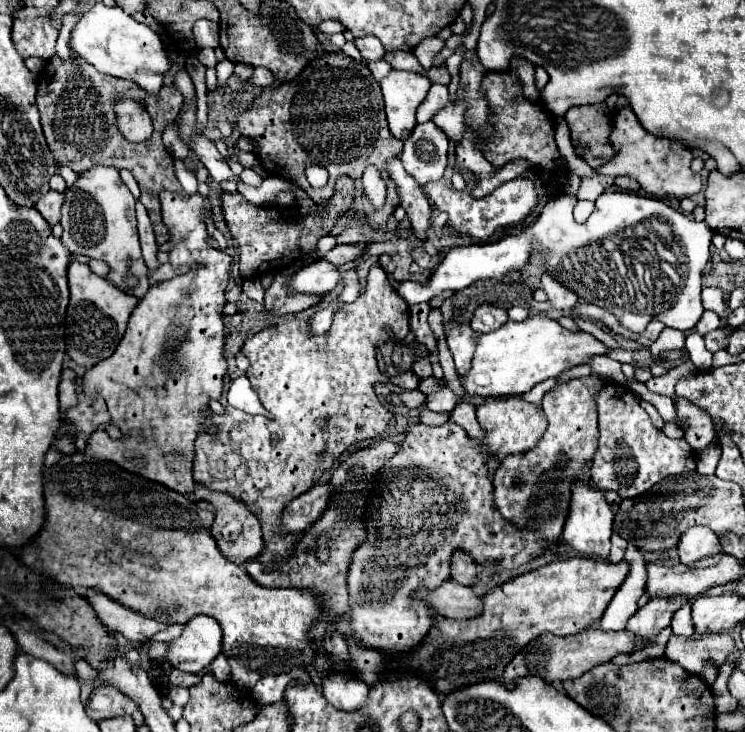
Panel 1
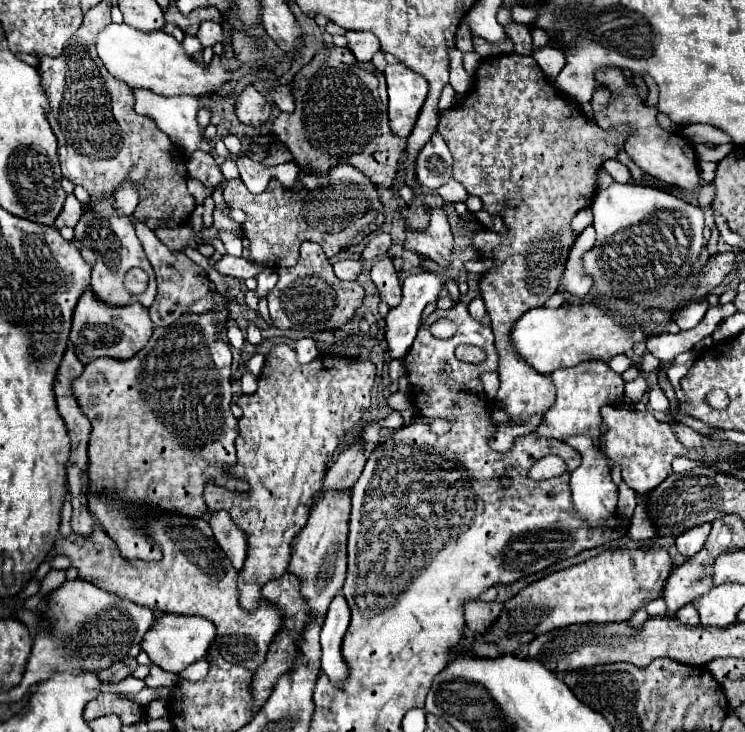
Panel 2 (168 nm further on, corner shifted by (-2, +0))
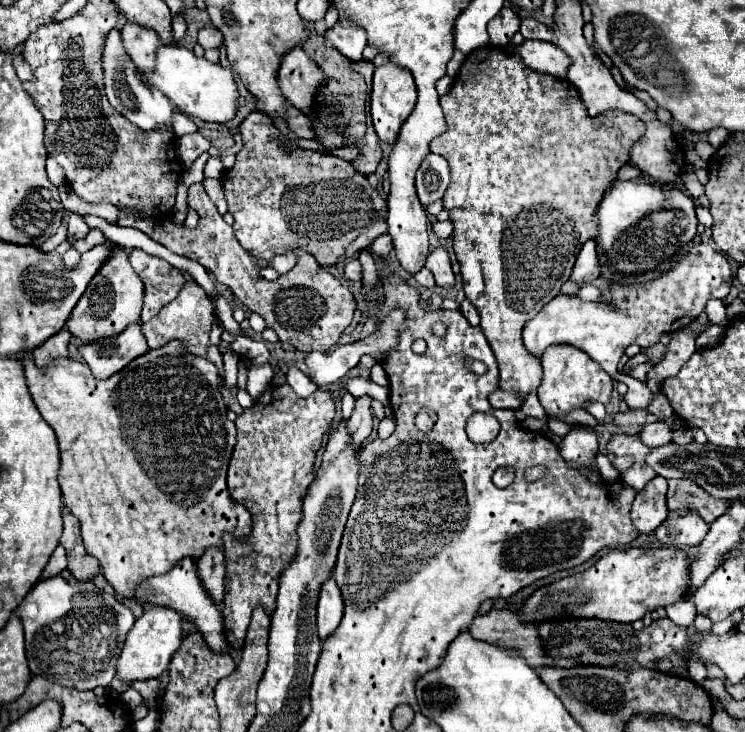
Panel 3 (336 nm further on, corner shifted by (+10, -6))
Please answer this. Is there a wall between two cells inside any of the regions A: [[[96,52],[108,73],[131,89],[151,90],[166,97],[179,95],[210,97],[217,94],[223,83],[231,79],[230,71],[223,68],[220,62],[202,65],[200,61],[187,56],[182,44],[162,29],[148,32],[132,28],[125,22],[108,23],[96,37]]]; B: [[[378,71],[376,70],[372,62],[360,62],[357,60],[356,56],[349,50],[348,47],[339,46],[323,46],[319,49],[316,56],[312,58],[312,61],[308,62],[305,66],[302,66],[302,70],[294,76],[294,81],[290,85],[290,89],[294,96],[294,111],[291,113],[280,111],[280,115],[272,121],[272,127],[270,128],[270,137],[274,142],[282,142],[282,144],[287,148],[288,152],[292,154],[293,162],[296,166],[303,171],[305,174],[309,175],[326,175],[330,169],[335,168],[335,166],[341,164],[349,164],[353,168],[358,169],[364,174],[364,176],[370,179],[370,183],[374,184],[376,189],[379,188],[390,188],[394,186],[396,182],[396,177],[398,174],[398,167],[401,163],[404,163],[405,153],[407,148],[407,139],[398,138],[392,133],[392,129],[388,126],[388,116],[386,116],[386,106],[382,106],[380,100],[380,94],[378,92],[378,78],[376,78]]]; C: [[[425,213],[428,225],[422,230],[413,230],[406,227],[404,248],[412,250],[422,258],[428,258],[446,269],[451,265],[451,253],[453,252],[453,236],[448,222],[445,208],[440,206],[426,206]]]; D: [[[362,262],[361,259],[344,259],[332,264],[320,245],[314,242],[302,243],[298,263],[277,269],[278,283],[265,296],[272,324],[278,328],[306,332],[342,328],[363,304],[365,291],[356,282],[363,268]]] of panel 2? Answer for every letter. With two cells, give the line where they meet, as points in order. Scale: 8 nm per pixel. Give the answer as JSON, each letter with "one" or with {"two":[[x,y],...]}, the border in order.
{"A":"one","B":"one","C":"one","D":{"two":[[332,264],[332,271],[339,279],[355,281]]}}

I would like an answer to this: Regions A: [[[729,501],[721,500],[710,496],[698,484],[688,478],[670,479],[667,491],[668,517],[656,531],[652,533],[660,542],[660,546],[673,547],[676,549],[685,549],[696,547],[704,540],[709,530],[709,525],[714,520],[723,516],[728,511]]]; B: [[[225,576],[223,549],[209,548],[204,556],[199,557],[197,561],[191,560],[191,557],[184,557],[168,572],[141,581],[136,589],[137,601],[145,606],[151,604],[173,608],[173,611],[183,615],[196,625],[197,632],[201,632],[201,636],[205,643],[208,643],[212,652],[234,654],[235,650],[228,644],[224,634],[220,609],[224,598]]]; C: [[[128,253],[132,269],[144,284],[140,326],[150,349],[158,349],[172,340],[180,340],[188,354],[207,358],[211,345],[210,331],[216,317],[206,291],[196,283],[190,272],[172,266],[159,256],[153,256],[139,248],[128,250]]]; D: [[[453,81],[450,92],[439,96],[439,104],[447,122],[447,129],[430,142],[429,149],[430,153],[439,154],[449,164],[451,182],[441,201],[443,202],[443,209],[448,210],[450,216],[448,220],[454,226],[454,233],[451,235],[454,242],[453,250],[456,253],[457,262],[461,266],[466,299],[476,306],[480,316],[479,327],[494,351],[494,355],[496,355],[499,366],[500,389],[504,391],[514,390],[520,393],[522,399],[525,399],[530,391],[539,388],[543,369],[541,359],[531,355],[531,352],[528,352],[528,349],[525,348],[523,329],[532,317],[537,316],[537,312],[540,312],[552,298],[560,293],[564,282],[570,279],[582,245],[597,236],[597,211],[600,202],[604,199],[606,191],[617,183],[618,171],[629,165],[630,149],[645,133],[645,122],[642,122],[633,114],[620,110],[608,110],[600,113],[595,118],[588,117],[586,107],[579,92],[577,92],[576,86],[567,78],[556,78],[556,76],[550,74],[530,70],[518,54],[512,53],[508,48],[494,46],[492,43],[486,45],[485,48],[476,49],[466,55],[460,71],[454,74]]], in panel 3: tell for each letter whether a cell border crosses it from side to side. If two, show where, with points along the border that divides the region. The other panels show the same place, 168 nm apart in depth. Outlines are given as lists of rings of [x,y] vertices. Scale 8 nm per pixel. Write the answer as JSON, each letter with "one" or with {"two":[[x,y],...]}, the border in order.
{"A":{"two":[[669,513],[676,511],[683,514],[689,509],[694,508],[709,524]]},"B":{"two":[[197,561],[195,568],[199,579],[212,600],[219,606]]},"C":{"two":[[181,269],[184,283],[179,292],[151,318],[141,322]]},"D":"one"}

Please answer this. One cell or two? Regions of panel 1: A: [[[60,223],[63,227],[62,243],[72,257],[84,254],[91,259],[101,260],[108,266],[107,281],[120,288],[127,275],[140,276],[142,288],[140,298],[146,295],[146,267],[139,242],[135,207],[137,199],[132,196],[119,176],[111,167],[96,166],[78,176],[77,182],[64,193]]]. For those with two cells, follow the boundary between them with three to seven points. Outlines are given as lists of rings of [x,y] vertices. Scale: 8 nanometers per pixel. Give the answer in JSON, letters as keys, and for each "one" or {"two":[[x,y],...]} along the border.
{"A":"one"}

